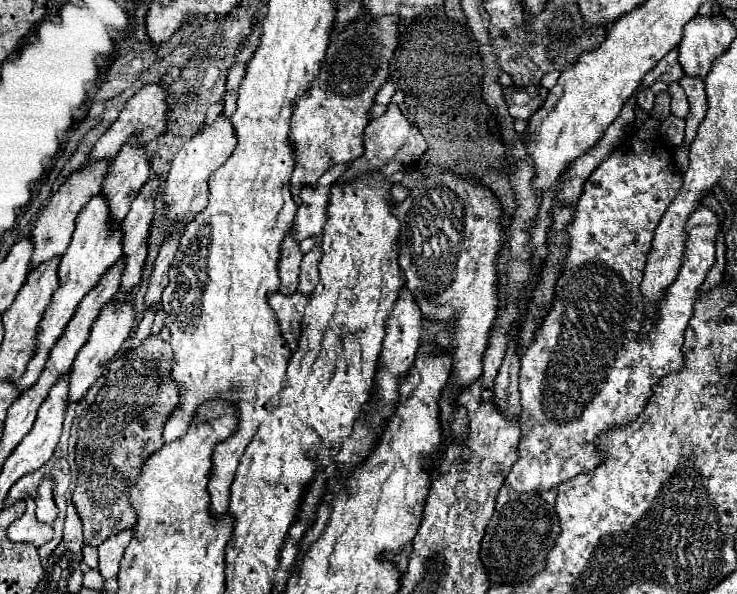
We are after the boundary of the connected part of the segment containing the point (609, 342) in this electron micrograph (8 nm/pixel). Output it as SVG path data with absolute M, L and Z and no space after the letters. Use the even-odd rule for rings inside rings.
M630 139L622 149L616 149L614 153L610 153L610 157L588 177L588 181L584 183L584 193L578 201L578 209L576 209L576 217L572 221L572 225L568 227L568 237L570 237L570 249L568 249L568 257L566 257L566 271L560 277L558 285L556 285L556 301L552 311L546 315L536 339L532 341L530 349L526 351L526 355L522 357L522 369L520 369L520 395L522 395L522 415L520 415L520 423L522 423L522 439L520 439L520 447L518 447L518 461L514 463L510 475L508 475L508 485L520 493L540 493L546 489L552 489L576 475L582 475L586 471L592 471L598 463L602 463L602 453L596 447L596 439L598 435L602 435L604 431L610 431L612 427L620 427L628 421L634 421L636 415L646 407L650 395L652 395L652 385L658 383L658 379L662 379L668 373L676 373L678 369L682 369L684 363L684 355L682 355L682 343L684 343L684 331L688 325L688 319L692 317L692 307L696 303L696 295L698 295L698 287L704 283L706 273L710 271L712 263L714 263L714 239L718 233L718 217L714 211L706 209L706 207L698 207L696 213L690 215L686 231L688 231L688 241L686 241L686 255L684 255L684 265L676 277L676 281L668 287L666 297L660 303L658 309L658 323L654 325L654 329L650 331L650 335L646 339L638 339L638 329L642 327L642 317L644 317L644 297L640 295L640 283L644 277L644 265L648 259L648 253L652 249L652 239L654 239L654 229L658 227L658 219L662 219L664 209L670 205L670 201L678 195L680 191L680 175L674 169L674 161L670 157L670 153L666 149L654 149L648 141L640 141L640 139Z

